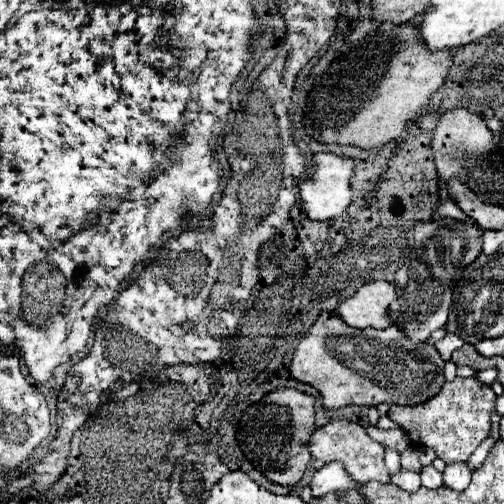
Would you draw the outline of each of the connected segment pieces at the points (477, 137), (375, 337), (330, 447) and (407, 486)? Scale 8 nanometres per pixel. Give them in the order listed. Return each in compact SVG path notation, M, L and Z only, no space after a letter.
M454 108L442 114L432 140L434 162L440 184L448 184L450 178L468 178L468 176L474 176L480 182L492 182L494 168L488 162L488 156L492 152L492 138L494 136L488 130L484 118L468 112L466 108Z
M322 312L318 316L316 324L298 344L290 364L290 374L300 382L312 384L322 394L326 410L338 410L344 406L378 406L382 402L398 406L414 406L434 398L446 382L444 360L436 350L436 346L430 344L428 340L424 342L410 340L408 334L398 324L392 324L384 330L366 328L354 332L348 324L344 324L344 320L328 312Z
M332 420L330 424L318 428L310 438L310 452L316 460L322 460L324 464L328 464L332 460L340 460L358 484L366 484L370 480L390 482L390 476L384 466L384 448L378 442L374 442L368 436L368 432L356 422Z
M402 470L398 476L392 478L392 482L398 484L406 492L416 492L420 488L420 476L414 472L408 472L408 470Z

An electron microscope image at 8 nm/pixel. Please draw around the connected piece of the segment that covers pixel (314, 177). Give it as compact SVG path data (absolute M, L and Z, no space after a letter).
M318 152L312 160L312 174L300 182L300 198L302 208L312 220L332 220L338 218L352 204L352 188L350 178L356 168L356 158L340 156L334 152Z

